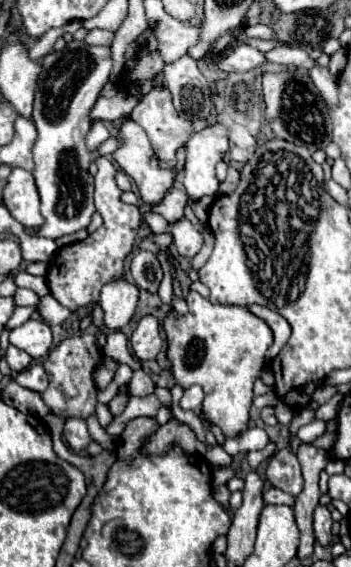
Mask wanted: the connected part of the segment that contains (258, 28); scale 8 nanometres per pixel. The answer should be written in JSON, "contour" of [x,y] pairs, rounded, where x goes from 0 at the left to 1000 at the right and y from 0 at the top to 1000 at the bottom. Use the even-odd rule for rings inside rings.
{"contour":[[[724,44],[724,48],[695,48],[695,58],[701,65],[712,69],[775,69],[781,65],[781,55],[758,44]]]}

